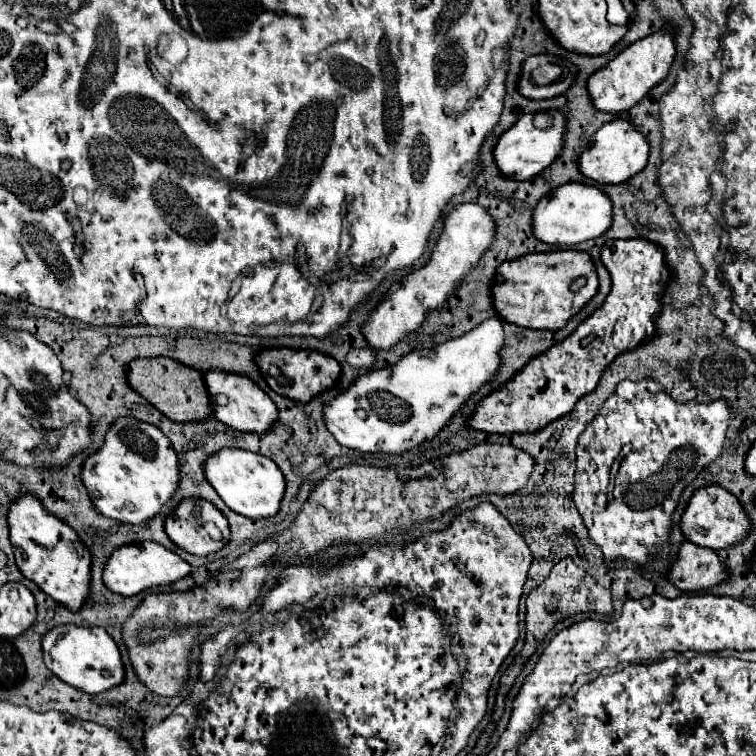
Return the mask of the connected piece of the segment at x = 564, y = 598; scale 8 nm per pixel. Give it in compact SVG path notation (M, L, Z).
M561 559L551 575L529 593L527 597L527 627L525 627L525 649L521 651L517 659L517 669L521 671L521 667L527 663L527 659L535 653L537 645L545 639L545 635L563 619L573 617L577 613L601 613L601 615L611 615L613 613L613 605L611 605L611 591L603 589L591 575L587 575L583 569L579 569L573 559Z

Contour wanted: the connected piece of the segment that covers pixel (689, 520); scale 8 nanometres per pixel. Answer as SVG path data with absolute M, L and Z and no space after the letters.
M705 485L705 487L697 489L693 493L693 497L689 499L685 513L681 517L681 531L687 541L691 541L699 547L717 551L717 549L735 545L741 539L745 539L749 533L749 521L745 517L745 511L739 505L739 501L735 501L735 497L731 497L731 493L727 493L719 485Z

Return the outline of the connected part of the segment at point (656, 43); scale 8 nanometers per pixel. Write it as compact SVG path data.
M657 31L641 41L631 43L625 47L615 59L611 59L607 65L597 69L587 79L587 93L591 97L591 103L599 111L627 111L631 105L639 103L653 85L663 81L667 77L667 71L675 57L675 45L673 45L673 31Z

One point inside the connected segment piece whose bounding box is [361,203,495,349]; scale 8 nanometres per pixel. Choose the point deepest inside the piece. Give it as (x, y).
(467, 230)

